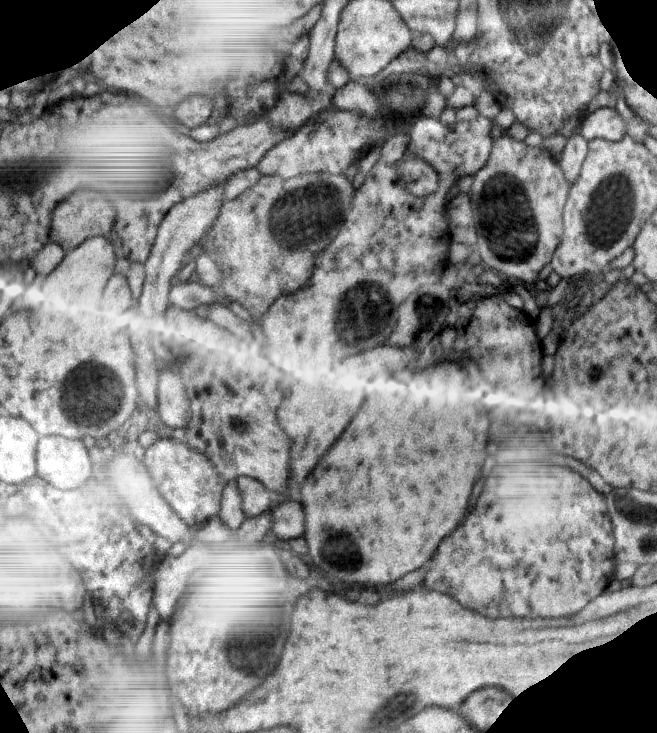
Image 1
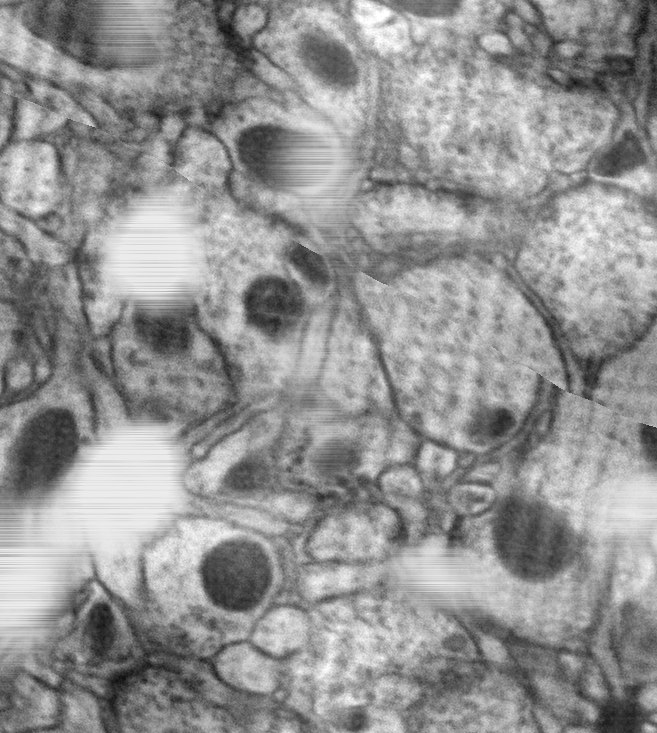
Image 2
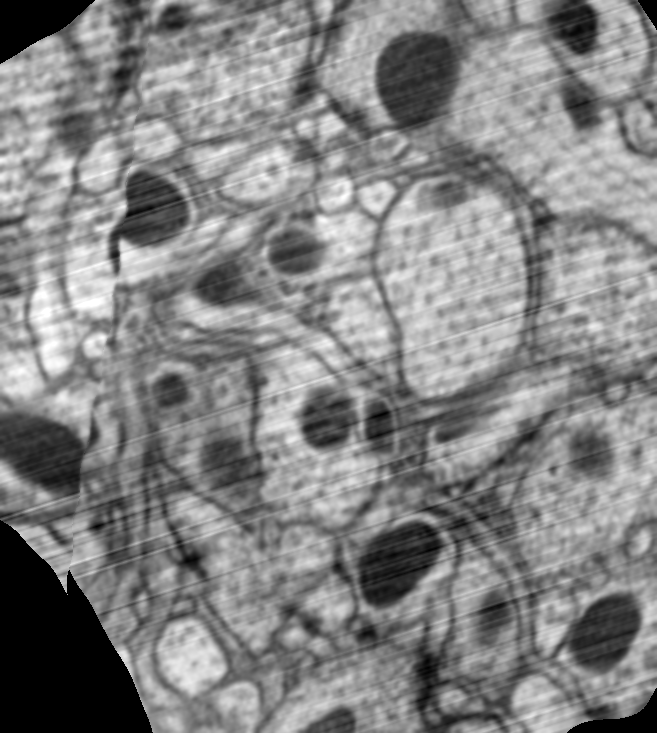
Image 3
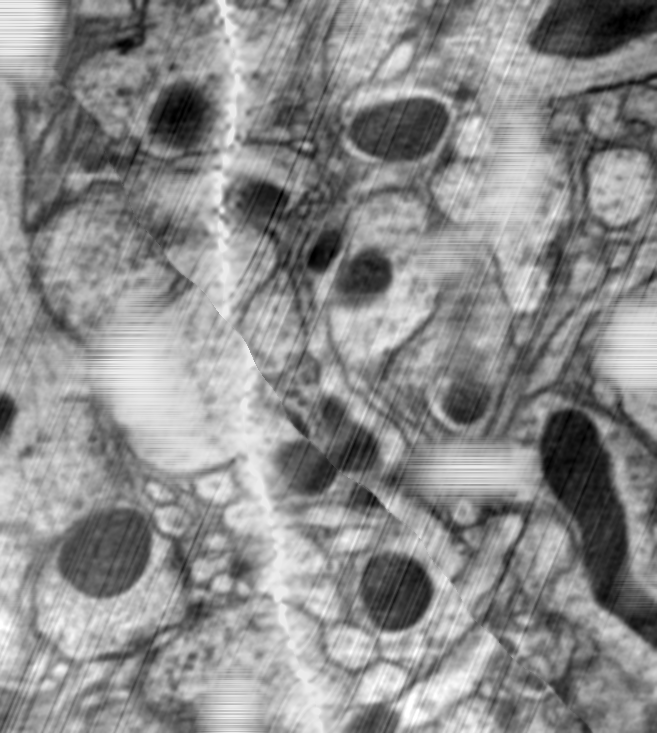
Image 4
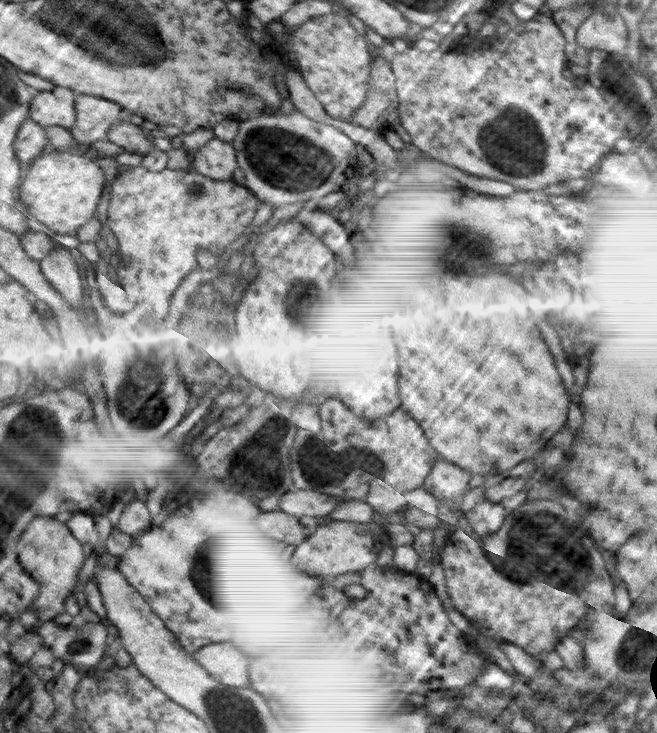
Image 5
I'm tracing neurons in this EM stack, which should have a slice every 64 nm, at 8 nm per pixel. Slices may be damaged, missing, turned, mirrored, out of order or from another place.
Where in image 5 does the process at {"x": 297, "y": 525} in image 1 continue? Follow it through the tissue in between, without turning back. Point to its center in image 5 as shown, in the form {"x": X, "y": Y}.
{"x": 446, "y": 480}

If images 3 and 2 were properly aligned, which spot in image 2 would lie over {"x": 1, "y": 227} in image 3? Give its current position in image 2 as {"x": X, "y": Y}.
{"x": 127, "y": 670}

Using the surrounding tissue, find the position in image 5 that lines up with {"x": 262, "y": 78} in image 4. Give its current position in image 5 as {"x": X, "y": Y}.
{"x": 430, "y": 123}

